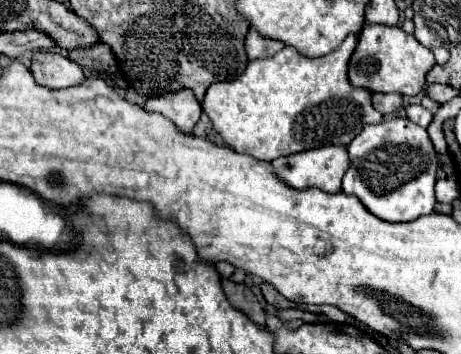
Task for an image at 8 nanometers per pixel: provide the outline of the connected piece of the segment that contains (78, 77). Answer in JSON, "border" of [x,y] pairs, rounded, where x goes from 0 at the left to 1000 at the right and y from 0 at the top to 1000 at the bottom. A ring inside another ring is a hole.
{"border":[[[117,147],[74,153],[65,203],[69,203],[78,237],[108,249],[108,254],[174,243],[187,226],[182,198],[169,181],[161,181],[156,169],[148,169],[130,153],[117,153]]]}

